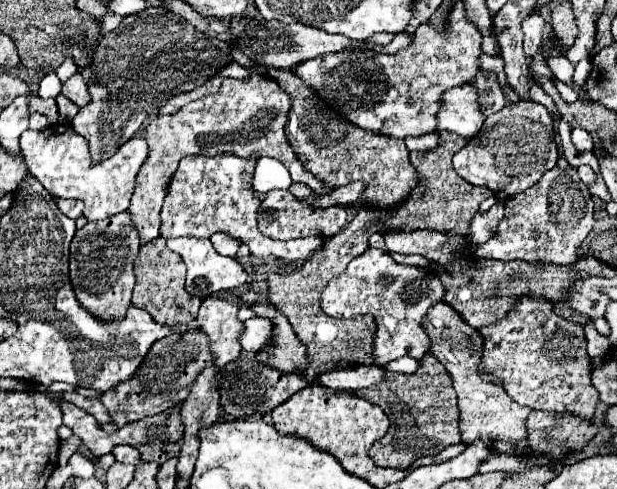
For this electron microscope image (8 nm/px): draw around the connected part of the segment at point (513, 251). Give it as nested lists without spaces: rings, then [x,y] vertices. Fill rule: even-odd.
[[[560,166],[548,170],[532,188],[510,196],[504,202],[504,218],[498,224],[494,238],[474,249],[474,258],[496,260],[526,260],[526,262],[552,262],[570,266],[578,258],[578,248],[594,226],[594,202],[588,188],[580,182],[576,170],[562,170]]]

